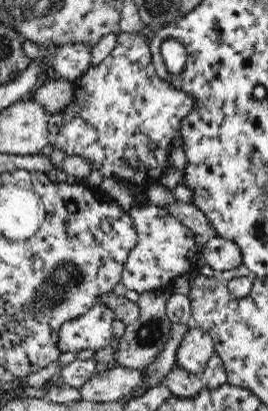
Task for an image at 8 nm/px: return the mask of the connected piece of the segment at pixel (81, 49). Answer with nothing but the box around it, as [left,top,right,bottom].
[22,41,92,83]

